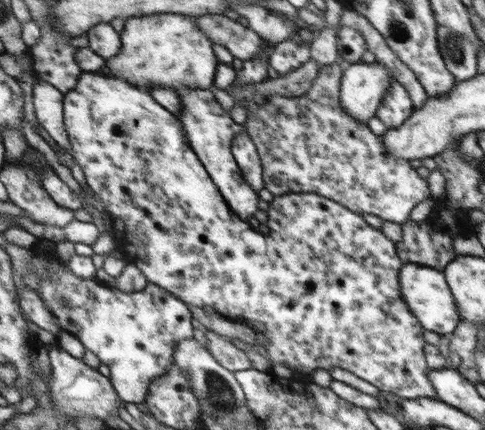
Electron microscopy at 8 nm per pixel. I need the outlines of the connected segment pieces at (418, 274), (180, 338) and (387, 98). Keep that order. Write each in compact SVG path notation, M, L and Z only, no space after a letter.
M404 263L400 273L400 282L403 298L407 301L412 314L415 314L415 317L423 324L426 332L432 331L447 338L458 328L461 321L459 309L442 270L416 263Z
M37 249L32 251L41 256L42 260L34 264L29 272L39 274L41 278L40 296L44 299L50 312L58 319L60 330L77 337L89 350L93 351L103 364L112 369L115 387L126 402L144 404L151 394L151 386L161 376L167 376L175 364L175 354L179 344L194 338L194 316L190 305L184 299L178 298L172 291L166 290L154 283L142 292L124 292L120 287L111 287L98 276L82 278L75 273L70 261L63 262L56 255L42 255Z
M394 80L388 92L383 94L383 102L379 106L376 116L388 129L395 129L403 125L414 113L414 106L404 86Z

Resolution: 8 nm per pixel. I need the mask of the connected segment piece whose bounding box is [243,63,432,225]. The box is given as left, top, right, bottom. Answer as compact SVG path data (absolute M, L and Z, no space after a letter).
M338 63L328 65L318 80L319 85L314 88L309 97L290 98L288 96L273 95L266 99L263 106L256 104L253 100L246 100L243 102L243 107L248 110L248 122L246 122L245 125L247 127L248 134L259 146L259 151L263 158L263 165L265 166L265 182L267 188L274 196L291 193L320 194L326 198L339 202L341 205L347 206L350 210L356 211L356 214L374 214L374 216L378 216L378 218L381 218L383 221L388 220L388 222L396 222L396 224L403 225L405 221L409 220L410 212L412 212L412 208L414 208L414 206L420 204L420 202L424 202L427 198L432 198L428 180L422 179L420 174L418 174L417 169L414 169L408 160L405 158L396 158L393 154L386 152L383 147L382 139L372 133L366 123L356 120L356 117L352 117L352 115L344 109L343 86L346 67L347 66Z

